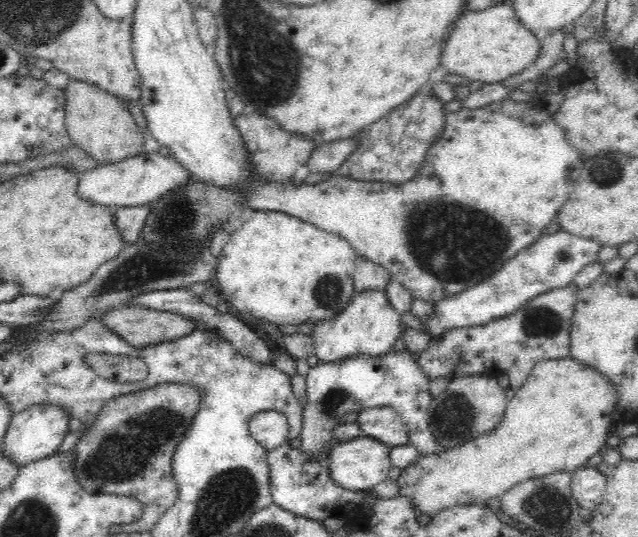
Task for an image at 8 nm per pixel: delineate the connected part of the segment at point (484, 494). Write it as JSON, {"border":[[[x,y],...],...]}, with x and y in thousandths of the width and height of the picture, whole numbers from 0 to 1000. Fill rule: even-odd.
{"border":[[[889,663],[879,669],[867,670],[848,670],[832,689],[832,696],[826,702],[826,708],[820,713],[817,723],[807,728],[807,736],[801,745],[795,747],[793,762],[790,767],[788,782],[763,808],[757,808],[715,831],[713,834],[690,836],[687,842],[658,847],[647,864],[635,868],[627,875],[627,886],[622,890],[622,903],[625,905],[624,924],[638,926],[646,937],[652,959],[669,959],[677,968],[694,950],[704,950],[704,946],[713,946],[713,942],[729,940],[762,940],[768,929],[779,929],[788,924],[795,912],[815,901],[820,894],[835,892],[845,886],[864,885],[867,879],[895,879],[914,870],[915,864],[933,844],[940,844],[942,831],[948,829],[951,814],[961,806],[964,786],[961,786],[961,767],[964,767],[964,756],[967,756],[967,739],[970,737],[964,717],[958,709],[948,706],[948,698],[942,698],[936,687],[920,683],[908,676],[908,672]]]}

